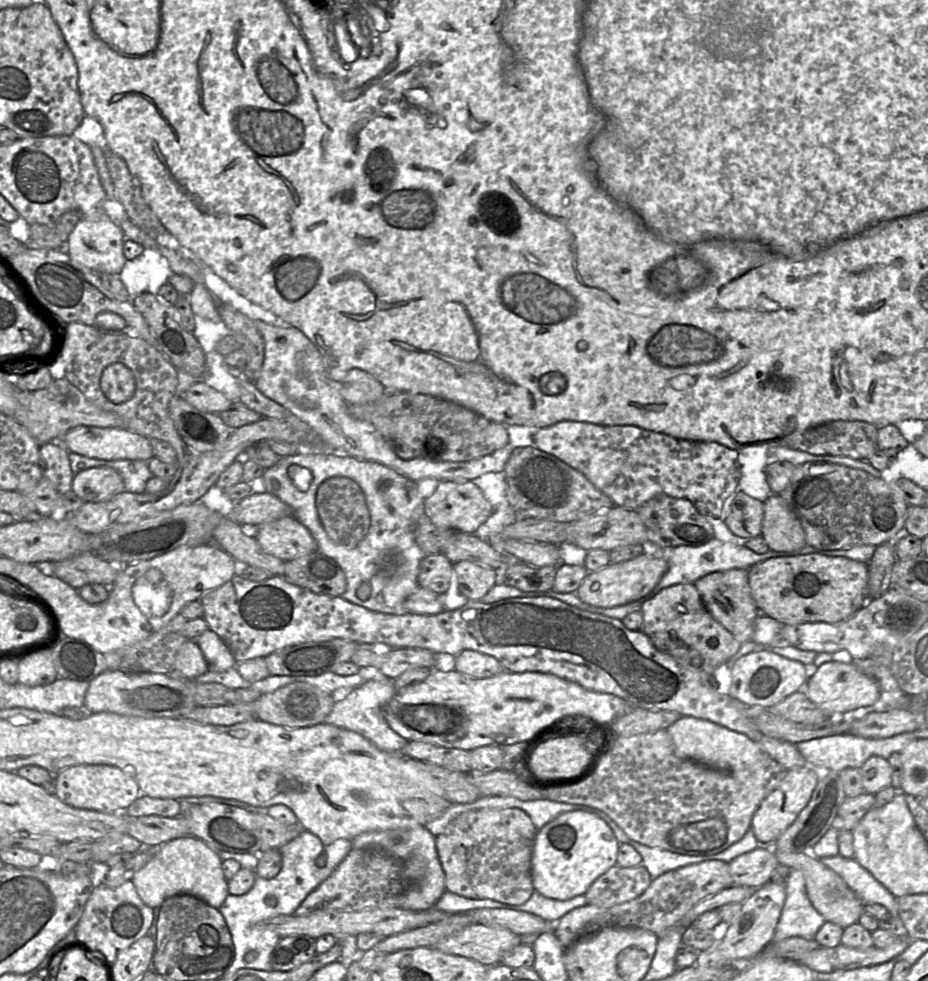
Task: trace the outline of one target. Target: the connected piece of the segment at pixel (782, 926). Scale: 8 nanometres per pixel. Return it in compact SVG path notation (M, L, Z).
M790 870L785 887L786 899L772 942L793 936L814 939L826 920L806 898L799 870Z

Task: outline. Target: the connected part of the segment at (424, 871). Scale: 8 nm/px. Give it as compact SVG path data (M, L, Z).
M424 826L363 832L352 840L353 848L378 850L398 859L403 867L403 894L398 896L398 908L414 912L433 908L446 891L445 874L441 866L435 836Z

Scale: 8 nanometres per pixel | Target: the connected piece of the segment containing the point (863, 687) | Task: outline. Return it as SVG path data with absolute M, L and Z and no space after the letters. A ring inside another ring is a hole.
M834 660L819 666L801 690L814 704L831 716L872 706L881 696L881 688L875 679L862 673L853 663Z

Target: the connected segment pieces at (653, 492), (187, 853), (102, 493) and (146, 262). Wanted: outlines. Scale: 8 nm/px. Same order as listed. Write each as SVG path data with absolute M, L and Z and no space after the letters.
M565 420L539 428L533 437L533 443L536 448L554 455L585 475L596 488L611 498L615 506L627 509L637 509L654 496L664 494L687 499L705 517L723 520L726 499L738 491L741 475L738 451L717 442L677 439L634 425L603 426Z
M185 836L185 837L171 840L169 842L162 844L161 846L157 848L154 848L154 855L151 858L151 860L133 875L133 878L131 879L131 881L136 889L138 896L147 906L151 908L160 907L161 904L167 898L174 896L174 895L191 895L191 896L195 896L195 897L202 899L208 905L218 909L223 904L227 895L229 894L228 881L224 877L224 874L221 868L221 863L222 863L222 859L220 858L219 854L215 850L213 850L211 847L209 847L205 842L193 836Z
M93 467L74 474L71 492L85 502L107 501L124 492L124 482L111 467Z
M144 248L143 252L132 260L126 260L119 273L119 278L124 284L129 301L143 292L157 295L158 289L168 283L172 274L168 260L159 251Z

